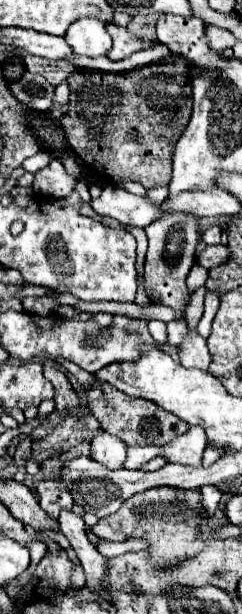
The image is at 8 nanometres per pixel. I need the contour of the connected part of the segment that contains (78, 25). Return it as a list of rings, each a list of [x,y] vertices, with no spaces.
[[[92,17],[74,21],[70,31],[66,31],[64,39],[78,55],[86,57],[100,57],[112,49],[112,39],[106,31],[106,25]]]

